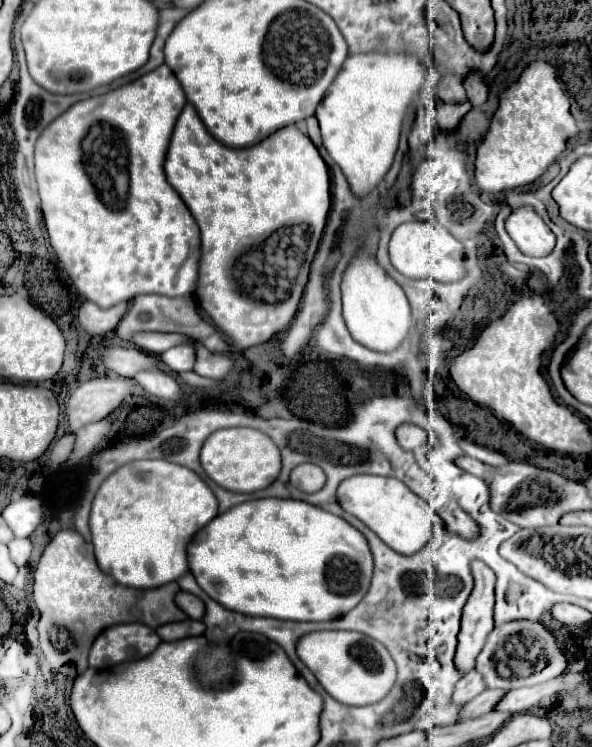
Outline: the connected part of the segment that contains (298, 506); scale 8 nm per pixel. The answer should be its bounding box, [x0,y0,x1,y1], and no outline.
[188,499,372,621]

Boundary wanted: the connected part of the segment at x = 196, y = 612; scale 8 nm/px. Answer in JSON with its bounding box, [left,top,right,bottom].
[176,591,204,619]

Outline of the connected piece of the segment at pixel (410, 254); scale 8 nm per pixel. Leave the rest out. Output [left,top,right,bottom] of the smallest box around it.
[390,221,464,283]

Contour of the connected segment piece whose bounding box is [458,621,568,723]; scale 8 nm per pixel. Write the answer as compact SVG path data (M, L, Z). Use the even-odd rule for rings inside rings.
M510 621L506 625L494 627L484 649L480 651L476 659L476 671L482 675L486 691L482 691L480 695L476 695L472 701L464 705L464 709L460 711L458 723L490 713L492 707L498 703L498 699L510 689L538 685L538 683L544 683L548 679L562 675L566 665L568 661L564 657L562 647L544 625L532 623L532 621Z

